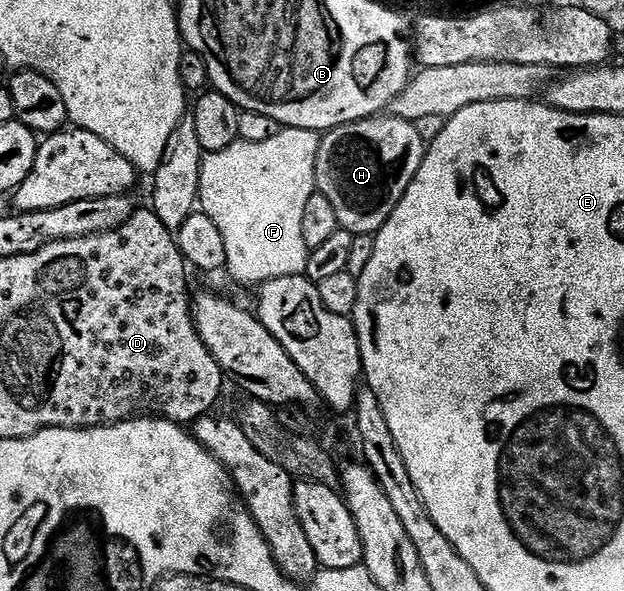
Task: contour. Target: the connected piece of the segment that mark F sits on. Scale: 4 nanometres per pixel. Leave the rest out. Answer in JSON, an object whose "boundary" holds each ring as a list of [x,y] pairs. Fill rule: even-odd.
{"boundary":[[[300,127],[295,129],[288,129],[285,133],[278,133],[268,139],[262,141],[244,141],[245,139],[238,139],[234,144],[222,152],[218,152],[213,156],[217,169],[222,172],[218,174],[208,185],[205,184],[201,190],[200,209],[201,212],[210,217],[212,221],[221,229],[222,239],[225,240],[226,247],[226,265],[225,272],[236,281],[246,283],[252,281],[255,277],[259,279],[267,279],[269,277],[282,277],[285,275],[300,275],[308,268],[308,259],[310,250],[306,239],[302,235],[302,215],[306,215],[306,207],[310,203],[310,199],[317,192],[316,187],[316,154],[310,148],[304,149],[314,139],[311,132],[305,131]]]}

